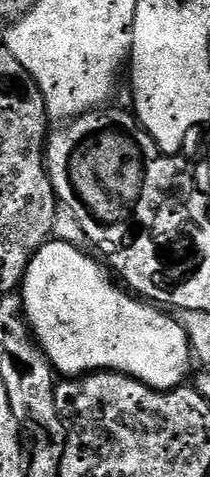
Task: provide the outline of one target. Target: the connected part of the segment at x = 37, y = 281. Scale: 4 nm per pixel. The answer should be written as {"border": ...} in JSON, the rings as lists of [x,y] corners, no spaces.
{"border":[[[50,239],[40,247],[40,251],[36,251],[28,263],[26,274],[22,276],[20,298],[26,322],[39,348],[53,365],[55,374],[69,379],[109,371],[125,373],[153,389],[169,391],[179,388],[190,369],[192,350],[189,337],[177,316],[131,295],[121,284],[113,285],[106,278],[103,262],[94,257],[89,257],[73,241]]]}

